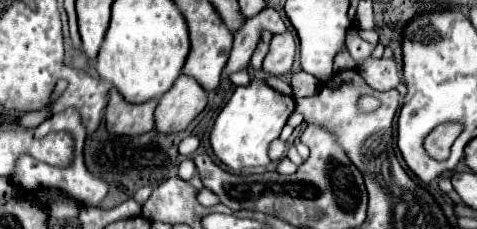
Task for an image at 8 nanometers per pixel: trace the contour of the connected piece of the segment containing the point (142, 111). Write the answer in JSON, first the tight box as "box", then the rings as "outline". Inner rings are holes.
{"box":[105,88,157,134],"outline":[[[117,88],[109,90],[109,104],[105,108],[105,124],[111,134],[143,134],[155,128],[157,100],[143,104],[127,102]]]}

